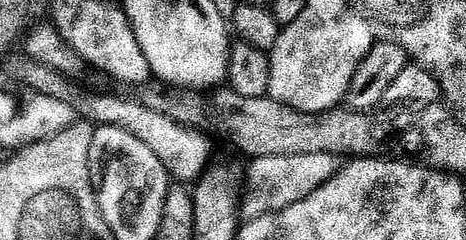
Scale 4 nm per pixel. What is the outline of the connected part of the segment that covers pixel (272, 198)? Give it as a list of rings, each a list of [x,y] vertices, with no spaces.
[[[313,152],[312,154],[288,154],[287,156],[259,156],[251,159],[250,172],[254,176],[245,177],[244,199],[240,212],[246,220],[258,216],[269,216],[312,194],[324,182],[338,173],[339,157],[332,152]]]

